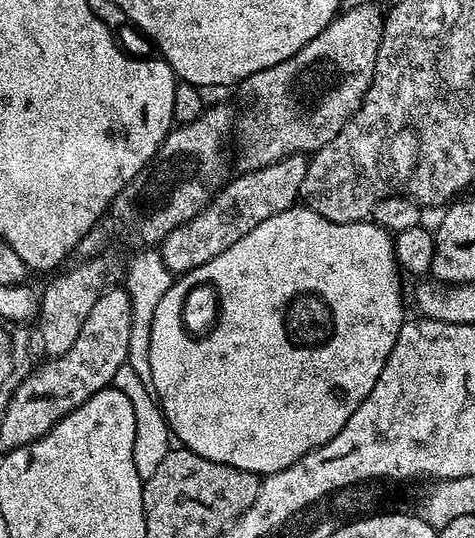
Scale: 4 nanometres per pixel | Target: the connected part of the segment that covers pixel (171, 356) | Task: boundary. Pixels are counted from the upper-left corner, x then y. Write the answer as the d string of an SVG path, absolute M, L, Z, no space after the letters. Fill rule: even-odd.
M293 207L278 215L270 215L266 223L258 223L254 231L242 235L238 243L222 251L222 255L210 259L210 263L201 266L200 276L216 281L216 285L220 285L220 297L224 297L224 321L220 321L220 327L216 329L213 337L208 337L208 341L199 341L199 343L184 337L180 327L183 313L180 303L183 282L178 279L173 280L166 295L162 296L162 301L154 312L153 327L150 332L150 371L152 372L150 388L156 400L160 402L160 409L168 421L171 436L175 440L177 437L180 440L177 442L183 448L202 455L203 459L210 459L214 463L226 463L230 467L238 467L242 471L250 471L257 475L277 473L290 467L290 463L322 447L330 439L334 439L334 435L338 435L342 427L346 427L350 415L354 415L354 411L358 411L358 407L366 399L364 393L370 395L368 381L378 383L376 369L382 369L380 361L386 363L387 357L384 353L390 355L398 339L398 331L404 326L406 320L404 301L400 298L400 277L396 274L398 264L393 234L372 219L338 223L324 218L312 207L300 208ZM340 365L344 365L344 381L364 381L364 385L352 385L352 389L344 385L344 389L340 389L340 377L336 377L336 373L340 373Z

